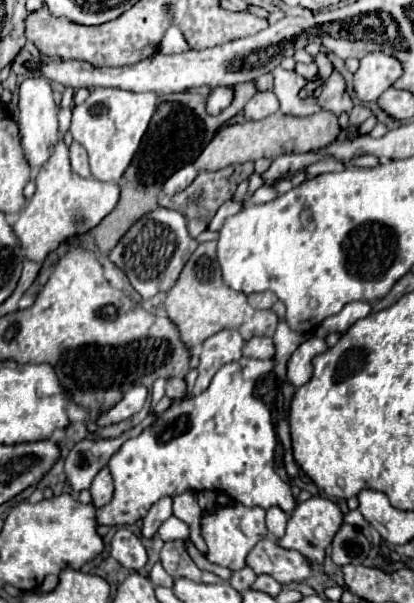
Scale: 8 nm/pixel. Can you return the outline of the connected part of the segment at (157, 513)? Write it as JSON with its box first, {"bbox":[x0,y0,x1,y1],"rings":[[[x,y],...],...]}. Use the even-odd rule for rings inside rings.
{"bbox":[142,497,172,537],"rings":[[[162,497],[158,503],[154,503],[154,507],[150,507],[148,515],[144,517],[144,525],[142,525],[142,535],[144,537],[152,537],[158,527],[172,515],[172,499],[170,497]]]}

